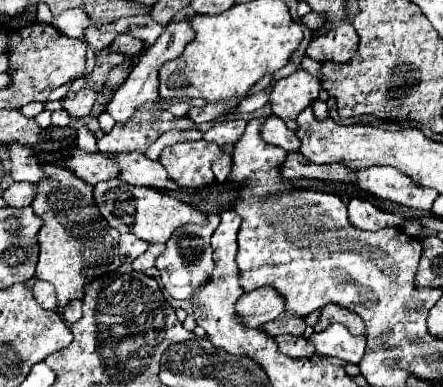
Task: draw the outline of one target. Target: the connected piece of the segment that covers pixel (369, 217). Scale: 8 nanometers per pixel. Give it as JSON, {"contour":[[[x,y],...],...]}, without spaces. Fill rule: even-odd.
{"contour":[[[358,197],[348,201],[348,215],[350,215],[350,223],[364,231],[378,231],[382,227],[400,227],[404,221],[402,217],[384,213],[378,207],[374,207],[370,201]]]}

